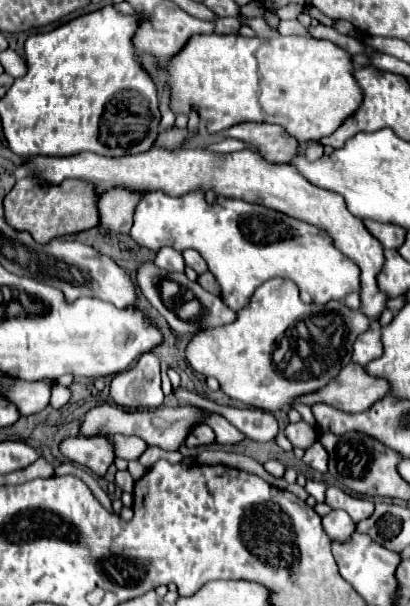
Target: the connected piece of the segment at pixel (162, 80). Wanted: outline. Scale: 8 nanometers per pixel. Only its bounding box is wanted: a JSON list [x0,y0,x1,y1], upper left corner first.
[139,35,361,143]

